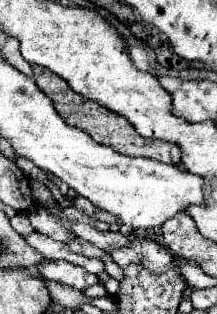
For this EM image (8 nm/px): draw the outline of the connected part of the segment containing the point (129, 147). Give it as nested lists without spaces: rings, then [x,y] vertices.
[[[33,66],[33,78],[35,78],[39,90],[53,102],[57,114],[63,116],[63,120],[67,120],[67,124],[75,124],[77,128],[87,132],[93,140],[105,142],[107,146],[111,146],[111,148],[115,148],[127,156],[147,156],[147,158],[155,158],[159,162],[167,162],[167,164],[179,164],[181,162],[181,150],[173,142],[143,138],[123,116],[99,106],[97,102],[93,102],[89,98],[79,96],[77,92],[73,92],[67,86],[67,82],[63,78],[53,74],[51,70],[47,70],[43,66]]]

